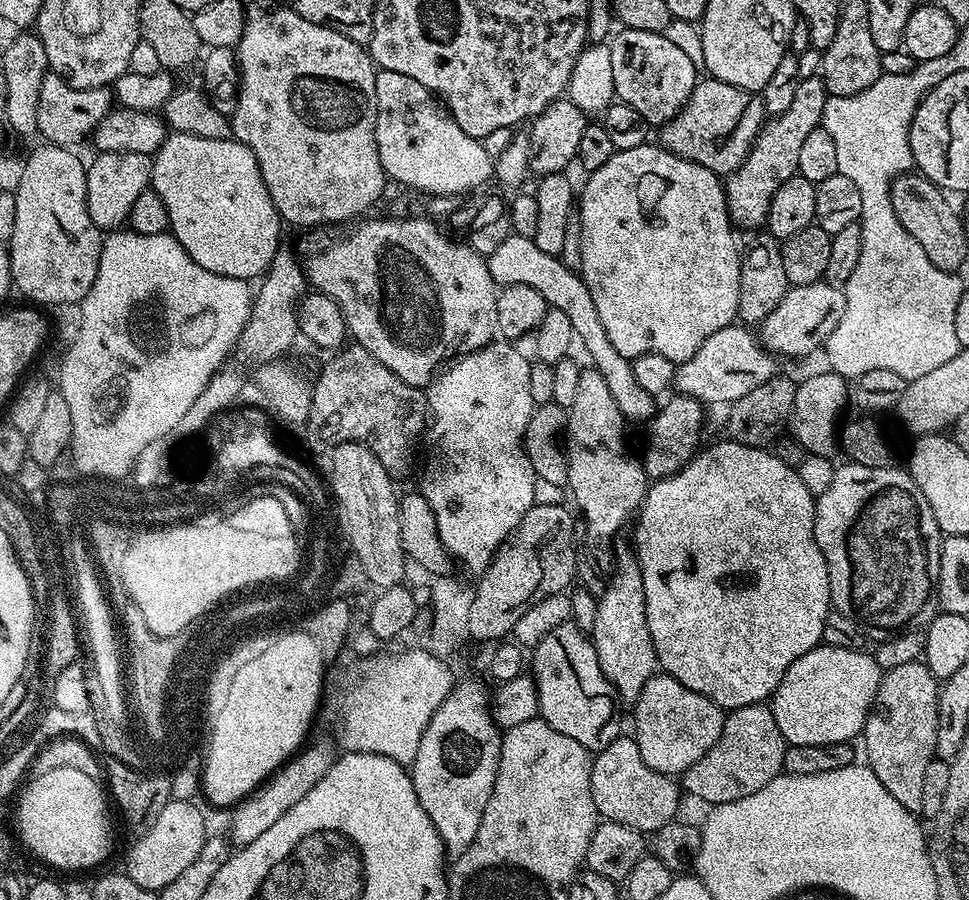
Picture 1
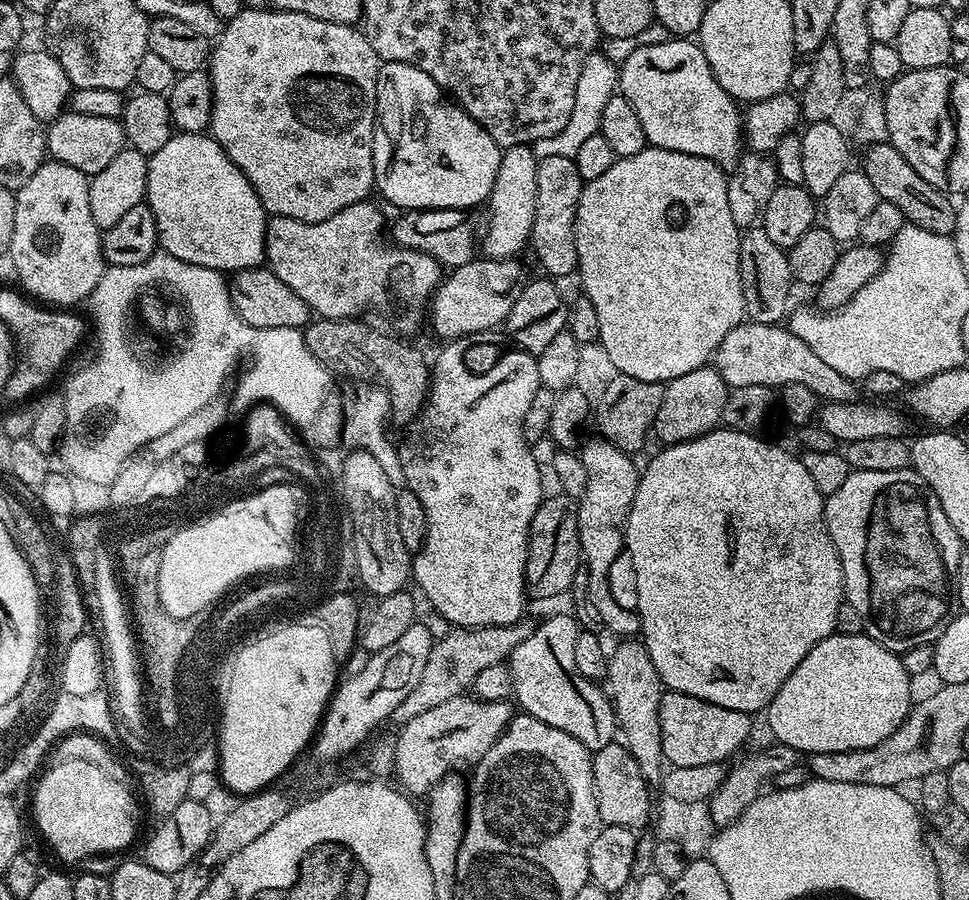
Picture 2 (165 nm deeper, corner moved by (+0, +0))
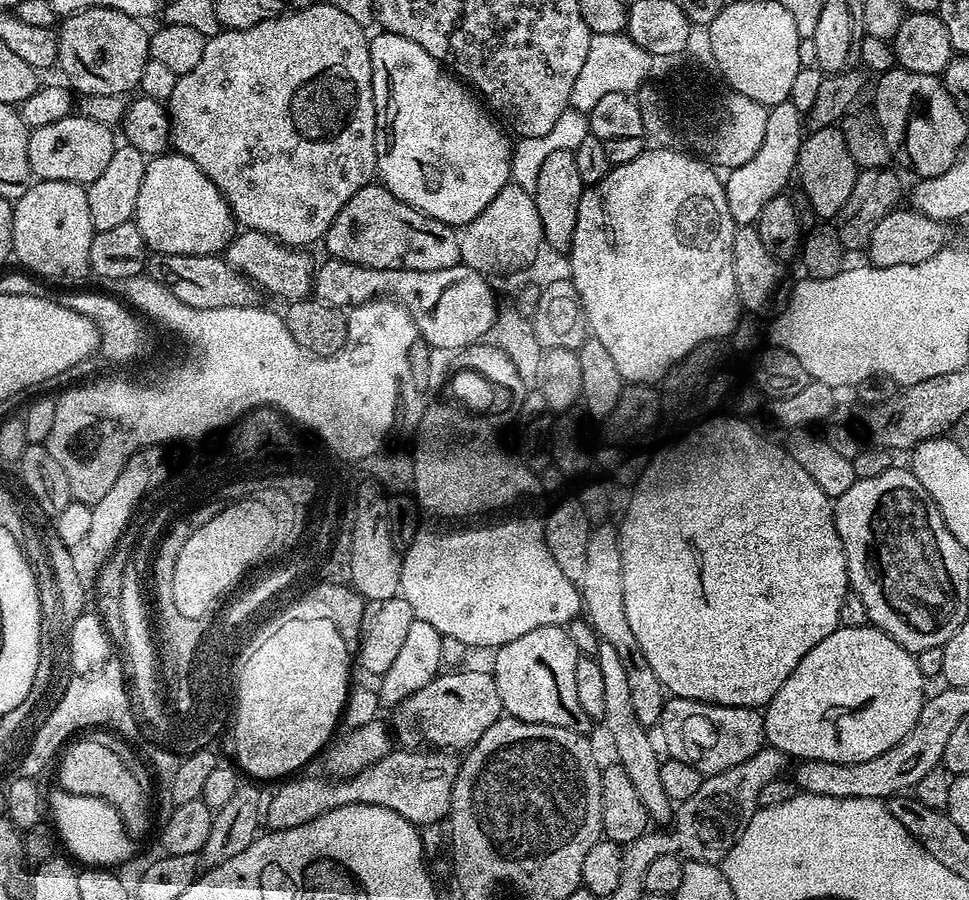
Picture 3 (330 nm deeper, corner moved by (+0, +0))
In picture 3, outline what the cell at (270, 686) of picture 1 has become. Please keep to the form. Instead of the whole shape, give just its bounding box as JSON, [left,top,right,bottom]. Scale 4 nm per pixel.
[234,618,350,781]

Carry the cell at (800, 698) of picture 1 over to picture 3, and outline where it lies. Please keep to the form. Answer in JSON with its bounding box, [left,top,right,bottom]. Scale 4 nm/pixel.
[763,627,925,764]

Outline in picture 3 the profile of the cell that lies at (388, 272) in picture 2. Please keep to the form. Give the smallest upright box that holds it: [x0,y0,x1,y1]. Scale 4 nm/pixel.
[226,230,314,302]

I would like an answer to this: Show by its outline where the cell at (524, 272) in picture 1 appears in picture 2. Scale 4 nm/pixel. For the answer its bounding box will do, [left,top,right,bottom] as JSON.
[430,258,522,342]

